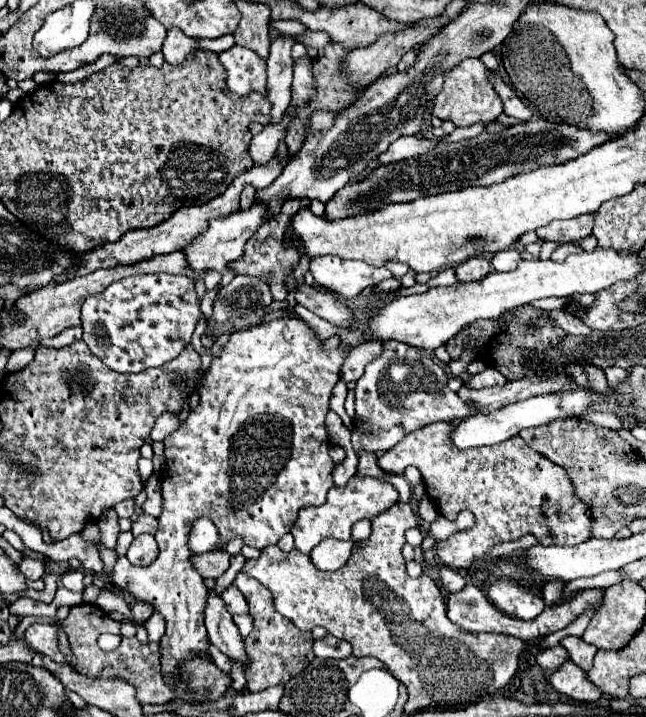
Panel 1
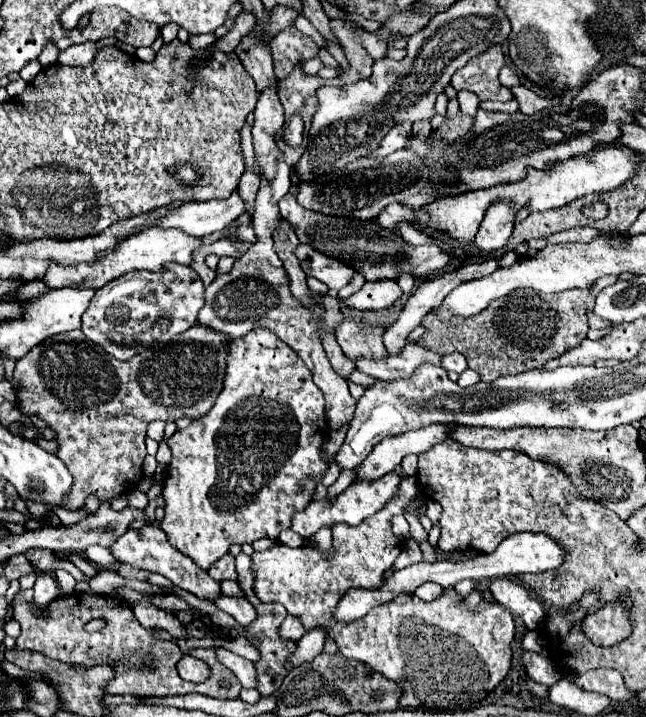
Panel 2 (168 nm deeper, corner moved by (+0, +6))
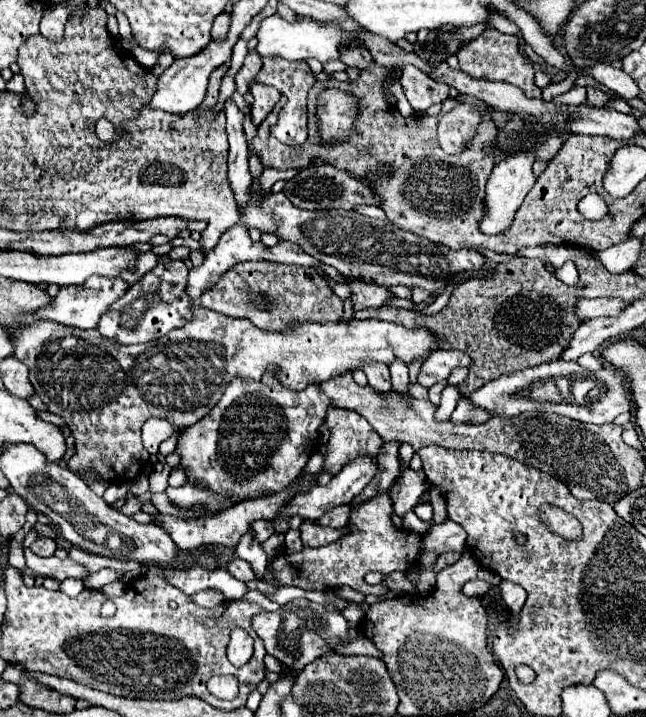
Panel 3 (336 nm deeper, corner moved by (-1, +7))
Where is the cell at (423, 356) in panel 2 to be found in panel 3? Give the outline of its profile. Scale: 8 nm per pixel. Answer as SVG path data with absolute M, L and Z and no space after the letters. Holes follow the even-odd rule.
M434 350L422 362L422 368L418 374L418 384L430 388L432 384L448 378L452 368L456 368L456 366L470 366L468 354L456 352L456 350Z

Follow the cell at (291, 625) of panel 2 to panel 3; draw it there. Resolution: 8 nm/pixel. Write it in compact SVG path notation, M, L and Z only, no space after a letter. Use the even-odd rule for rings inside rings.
M292 600L278 612L260 612L252 616L252 628L264 640L268 654L278 658L286 668L302 670L316 656L330 654L338 638L346 638L348 622L340 612L328 612L322 604Z

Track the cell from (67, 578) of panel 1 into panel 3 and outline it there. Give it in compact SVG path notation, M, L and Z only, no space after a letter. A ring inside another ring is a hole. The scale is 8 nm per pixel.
M66 578L64 582L60 582L60 590L68 596L78 596L84 590L84 584L78 578Z

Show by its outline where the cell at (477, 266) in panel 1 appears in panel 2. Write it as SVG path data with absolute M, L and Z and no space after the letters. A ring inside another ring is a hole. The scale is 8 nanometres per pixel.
M503 201L491 203L475 235L475 245L481 247L483 251L493 251L503 247L513 233L513 223L515 223L515 211L511 211L509 203Z

